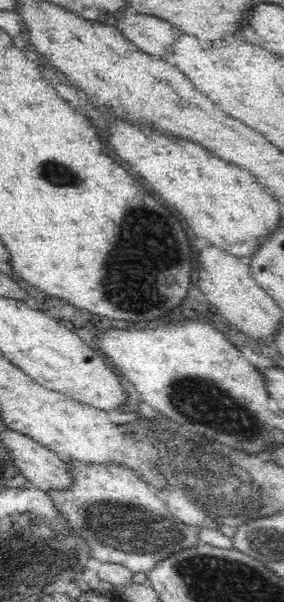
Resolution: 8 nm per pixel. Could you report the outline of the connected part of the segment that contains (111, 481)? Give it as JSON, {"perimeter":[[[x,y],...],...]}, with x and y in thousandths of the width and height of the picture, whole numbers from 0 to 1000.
{"perimeter":[[[225,762],[232,776],[254,787],[254,806],[239,812],[165,816],[162,822],[187,832],[201,847],[225,855],[243,874],[303,897],[310,910],[317,910],[317,927],[335,927],[359,935],[430,937],[468,952],[514,952],[602,919],[704,904],[697,882],[623,864],[609,852],[588,846],[577,827],[496,799],[475,789],[475,782],[461,782],[454,776]]]}

